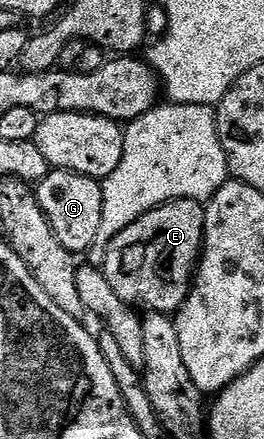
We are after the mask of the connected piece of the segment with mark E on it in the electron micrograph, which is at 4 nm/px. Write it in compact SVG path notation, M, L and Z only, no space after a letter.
M190 198L165 202L117 234L115 250L117 246L121 262L106 261L105 279L130 306L146 306L144 309L154 314L176 315L189 297L204 241L205 206Z

